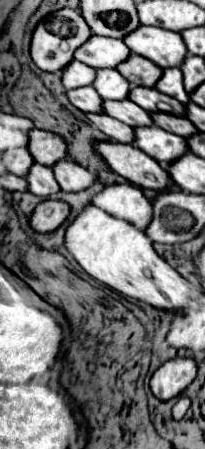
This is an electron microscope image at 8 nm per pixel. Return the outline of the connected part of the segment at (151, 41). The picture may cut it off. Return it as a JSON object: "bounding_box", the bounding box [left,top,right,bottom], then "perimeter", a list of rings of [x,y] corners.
{"bounding_box":[123,25,189,69],"perimeter":[[[141,25],[137,31],[127,35],[123,41],[133,53],[153,61],[155,65],[163,69],[181,67],[181,59],[189,55],[185,41],[181,39],[181,33],[167,31],[161,27]]]}

